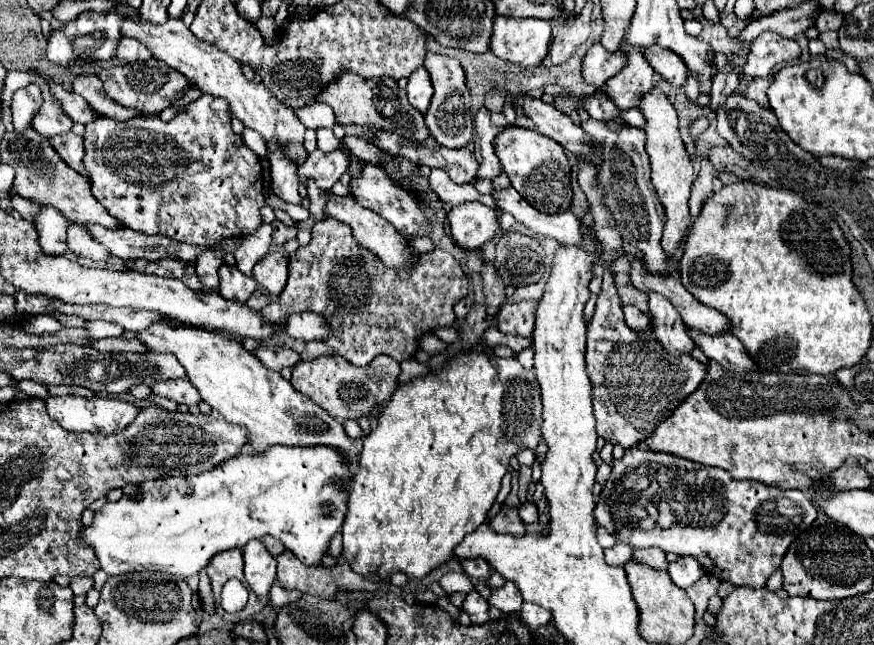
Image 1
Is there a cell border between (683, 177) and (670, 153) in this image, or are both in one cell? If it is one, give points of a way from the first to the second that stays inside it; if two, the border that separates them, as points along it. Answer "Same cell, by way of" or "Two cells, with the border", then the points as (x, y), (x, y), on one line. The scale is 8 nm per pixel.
Same cell, by way of (678, 165)

